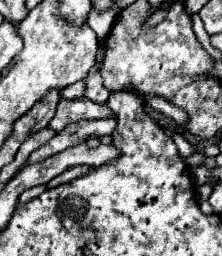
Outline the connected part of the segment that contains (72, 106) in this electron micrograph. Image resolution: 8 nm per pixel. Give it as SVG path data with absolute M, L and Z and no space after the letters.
M76 98L76 100L60 100L56 116L50 120L50 128L60 132L68 126L70 122L78 122L78 120L96 120L96 118L108 118L112 116L112 112L102 104L96 104L88 98Z

